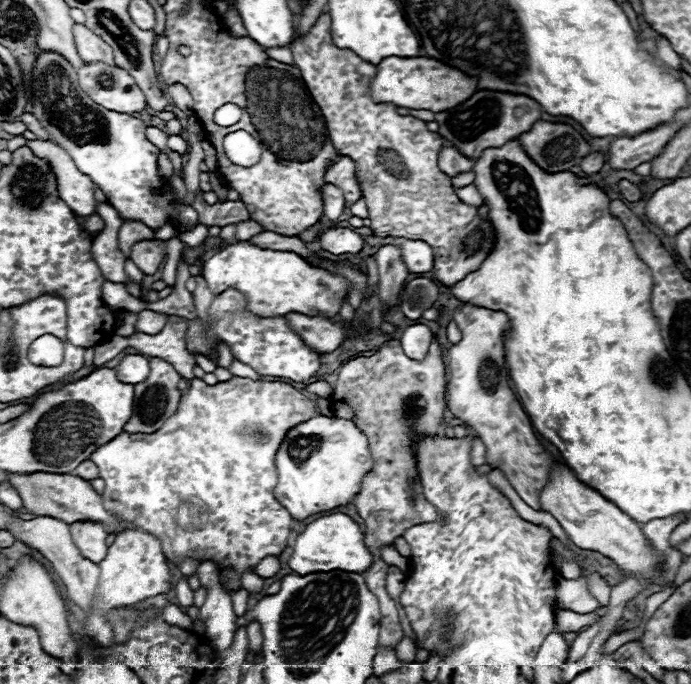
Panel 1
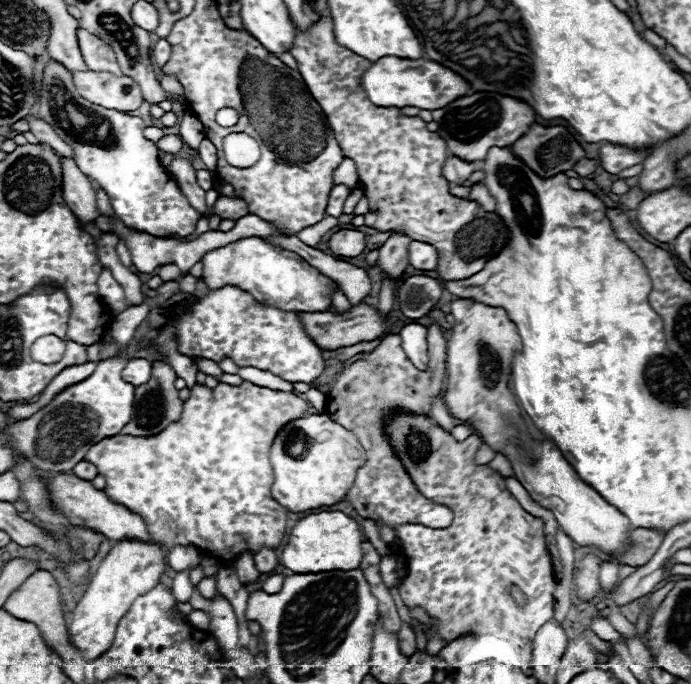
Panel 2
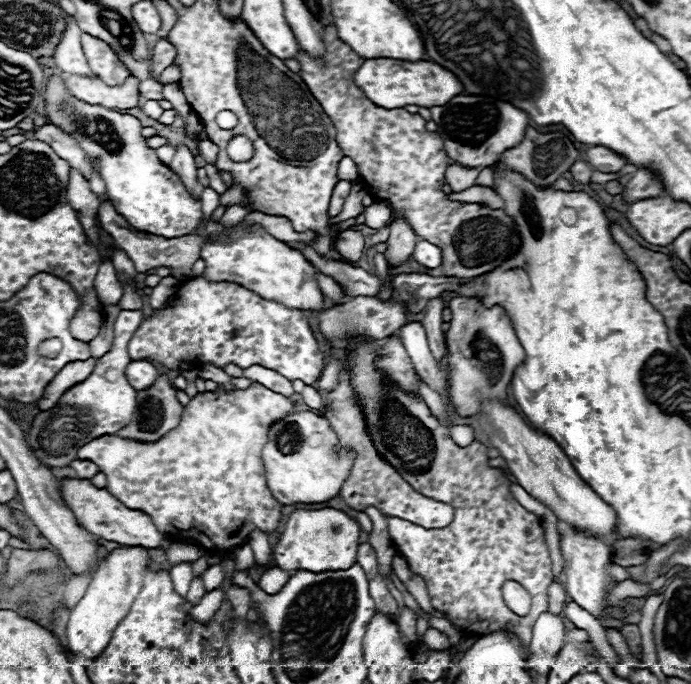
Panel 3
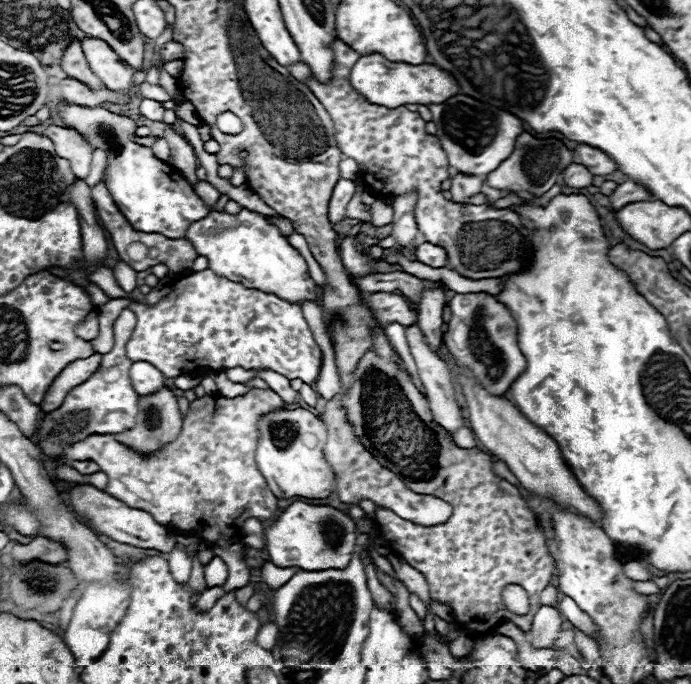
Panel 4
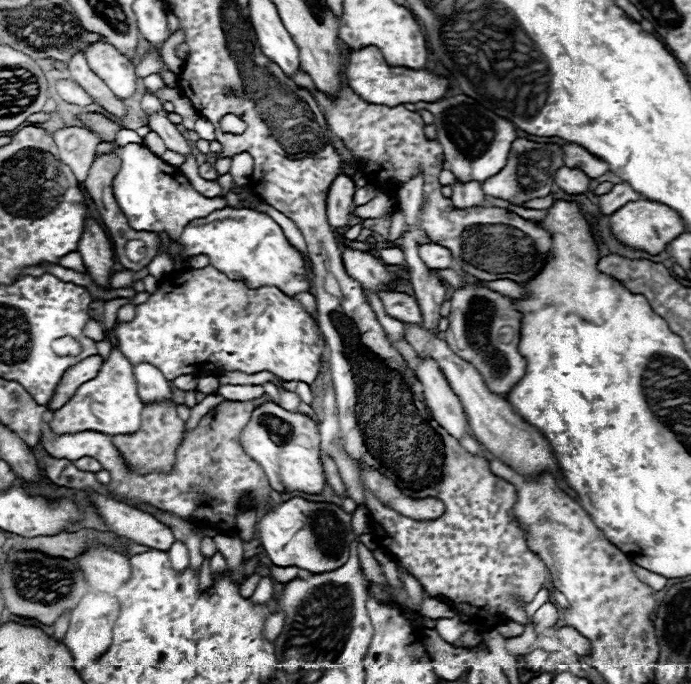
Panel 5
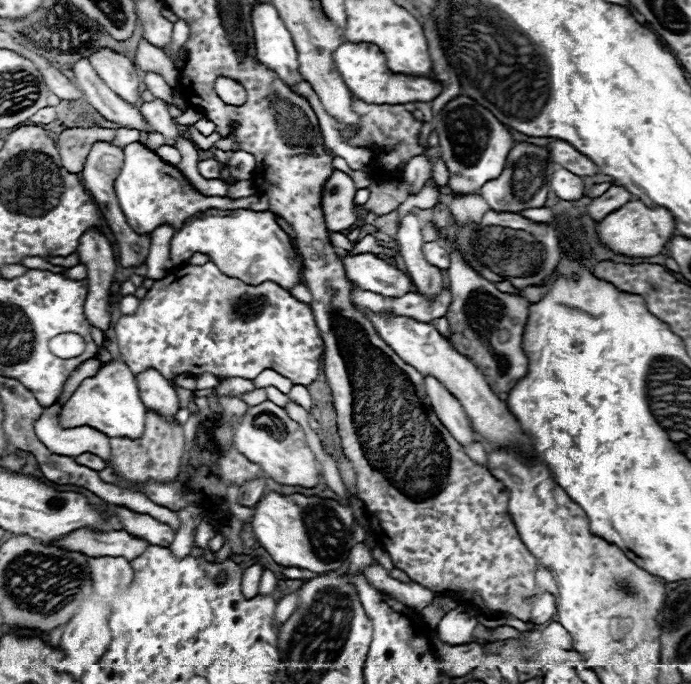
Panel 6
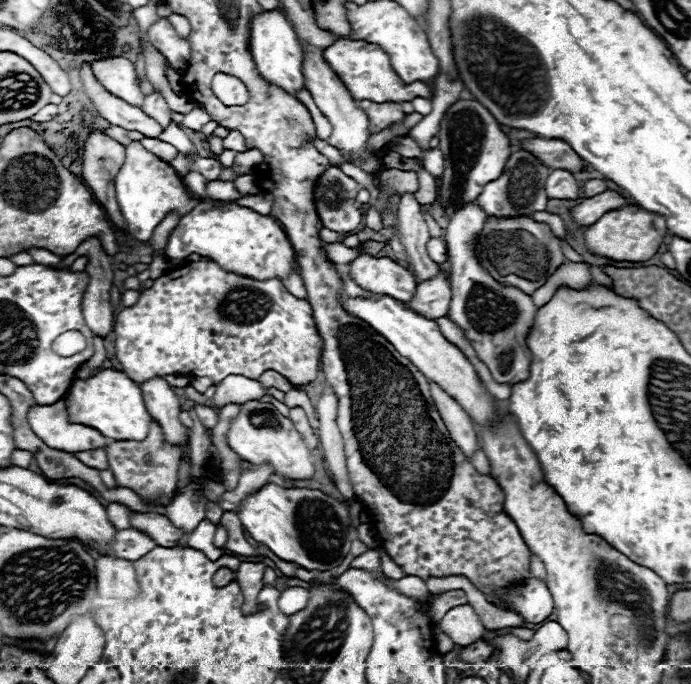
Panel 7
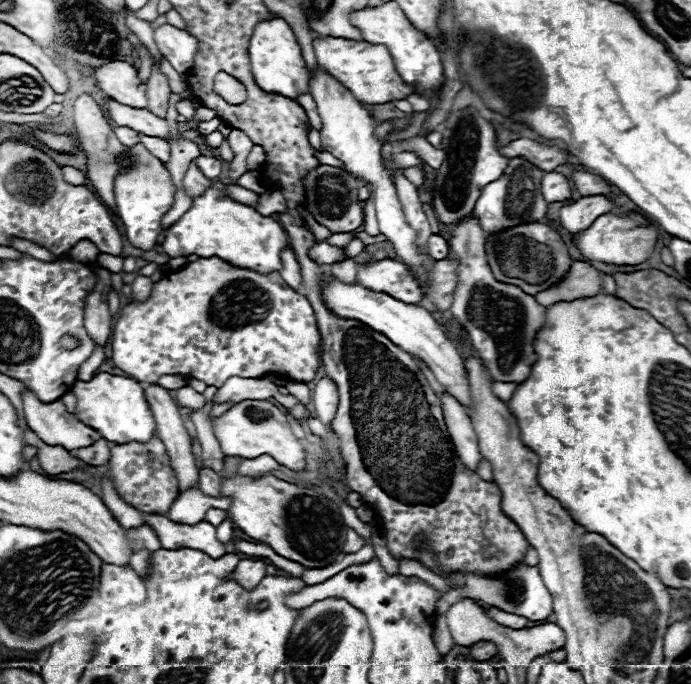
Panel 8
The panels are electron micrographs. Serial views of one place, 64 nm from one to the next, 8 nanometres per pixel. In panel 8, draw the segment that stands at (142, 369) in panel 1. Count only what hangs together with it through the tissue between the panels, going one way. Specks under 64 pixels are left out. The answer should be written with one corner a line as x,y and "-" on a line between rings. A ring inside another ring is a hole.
152,384
144,390
146,394
146,400
150,404
150,410
156,418
156,426
158,426
158,438
164,442
166,446
166,454
170,456
170,466
172,470
176,472
176,480
178,480
178,490
184,492
184,490
190,490
190,488
198,488
198,468
196,468
196,460
194,460
194,454
192,454
192,440
184,428
184,422
180,418
180,412
178,412
178,404
174,402
174,398
170,396
168,390
160,388
158,384

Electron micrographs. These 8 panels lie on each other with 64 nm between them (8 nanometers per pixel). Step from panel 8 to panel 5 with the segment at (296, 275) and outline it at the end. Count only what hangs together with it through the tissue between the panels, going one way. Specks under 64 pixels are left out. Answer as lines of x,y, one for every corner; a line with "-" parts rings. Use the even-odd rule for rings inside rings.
300,292
296,296
296,300
304,306
304,310
308,310
312,316
316,316
316,298
310,292

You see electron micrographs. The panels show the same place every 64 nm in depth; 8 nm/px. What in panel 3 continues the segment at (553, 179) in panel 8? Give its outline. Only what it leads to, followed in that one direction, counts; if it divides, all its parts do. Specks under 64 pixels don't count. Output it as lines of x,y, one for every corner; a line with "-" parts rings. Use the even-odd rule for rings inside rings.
578,160
578,162
574,162
570,166
570,174
572,174
572,182
576,182
576,184
588,184
590,176
592,176
592,168
586,162

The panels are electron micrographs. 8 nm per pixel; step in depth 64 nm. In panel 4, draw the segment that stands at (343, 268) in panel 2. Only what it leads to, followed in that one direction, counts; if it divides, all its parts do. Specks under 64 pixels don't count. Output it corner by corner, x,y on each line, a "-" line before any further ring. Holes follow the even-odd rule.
390,272
390,274
376,274
376,276
368,276
368,278
354,278
350,274
352,282
358,284
360,292
376,292
376,290
384,290
384,292
400,292
404,294
414,306
420,302
420,290
432,284
444,286
442,282
430,282
430,280
420,280
412,274
406,272

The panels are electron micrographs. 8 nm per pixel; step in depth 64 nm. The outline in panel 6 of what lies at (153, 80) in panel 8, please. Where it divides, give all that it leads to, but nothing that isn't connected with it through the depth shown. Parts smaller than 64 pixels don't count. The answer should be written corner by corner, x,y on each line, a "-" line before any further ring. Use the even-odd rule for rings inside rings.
154,98
152,102
140,104
140,112
144,114
144,118
148,118
148,122
152,122
156,132
164,134
166,144
172,144
172,138
178,134
178,128
176,128
176,122
166,108
166,102
160,98

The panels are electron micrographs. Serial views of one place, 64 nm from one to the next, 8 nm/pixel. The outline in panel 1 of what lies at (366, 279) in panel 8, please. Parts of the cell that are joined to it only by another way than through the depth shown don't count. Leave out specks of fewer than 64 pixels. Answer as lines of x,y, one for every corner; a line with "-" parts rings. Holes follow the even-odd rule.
326,228
318,240
330,254
356,254
364,248
364,238
350,228

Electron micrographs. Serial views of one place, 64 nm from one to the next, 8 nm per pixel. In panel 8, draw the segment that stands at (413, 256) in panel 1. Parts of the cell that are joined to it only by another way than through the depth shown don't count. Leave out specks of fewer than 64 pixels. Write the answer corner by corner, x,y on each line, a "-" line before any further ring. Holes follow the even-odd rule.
432,234
432,236
428,238
426,246
428,246
428,252
430,252
430,256
432,256
434,260
442,260
442,258
448,258
448,254
450,254
450,248
448,248
448,240
446,240
444,236
440,236
440,234

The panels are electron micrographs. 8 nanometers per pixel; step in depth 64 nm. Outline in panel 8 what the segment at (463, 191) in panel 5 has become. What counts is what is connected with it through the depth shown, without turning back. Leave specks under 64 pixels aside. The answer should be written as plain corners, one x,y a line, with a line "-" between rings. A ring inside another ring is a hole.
472,216
454,228
448,246
450,252
460,258
458,286
450,314
462,322
478,356
496,382
524,382
530,376
532,364
538,360
534,340
546,322
548,308
538,304
534,296
524,294
518,286
508,286
492,276
484,254
484,234

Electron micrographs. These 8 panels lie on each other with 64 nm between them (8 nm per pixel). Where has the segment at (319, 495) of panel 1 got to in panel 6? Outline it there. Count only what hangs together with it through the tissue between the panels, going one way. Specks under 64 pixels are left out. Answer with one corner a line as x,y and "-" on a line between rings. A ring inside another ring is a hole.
266,400
256,406
248,406
240,424
234,430
234,446
250,462
258,464
266,476
280,484
298,484
312,488
318,484
318,468
314,464
314,454
306,446
302,428
284,412
284,408

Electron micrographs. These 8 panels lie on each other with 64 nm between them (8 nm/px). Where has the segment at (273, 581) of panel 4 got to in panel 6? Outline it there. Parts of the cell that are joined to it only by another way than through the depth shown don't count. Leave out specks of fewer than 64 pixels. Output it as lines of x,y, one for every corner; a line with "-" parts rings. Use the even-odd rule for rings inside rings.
284,568
282,572
286,578
292,578
292,580
308,580
308,578
314,578
318,574
314,572
308,572
308,570
300,570
300,568

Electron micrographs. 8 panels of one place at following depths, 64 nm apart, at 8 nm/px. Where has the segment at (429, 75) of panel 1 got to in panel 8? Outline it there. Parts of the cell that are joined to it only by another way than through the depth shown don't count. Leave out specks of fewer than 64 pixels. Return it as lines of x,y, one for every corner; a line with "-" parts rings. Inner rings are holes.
314,38
314,54
316,62
322,70
326,70
332,78
344,84
356,100
362,104
386,104
392,100
404,100
408,94
414,92
412,86
404,84
398,76
392,56
386,46
374,46
368,42
356,42
346,38

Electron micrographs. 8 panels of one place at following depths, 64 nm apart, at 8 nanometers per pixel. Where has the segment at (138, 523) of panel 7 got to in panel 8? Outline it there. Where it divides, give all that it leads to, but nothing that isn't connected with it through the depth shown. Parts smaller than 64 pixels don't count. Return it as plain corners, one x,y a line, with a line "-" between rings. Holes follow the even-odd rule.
148,514
144,516
144,524
150,524
156,530
160,544
168,550
194,548
206,552
212,558
220,558
226,554
224,544
218,542
216,538
216,528
206,520
190,526
190,524
172,522
160,514

